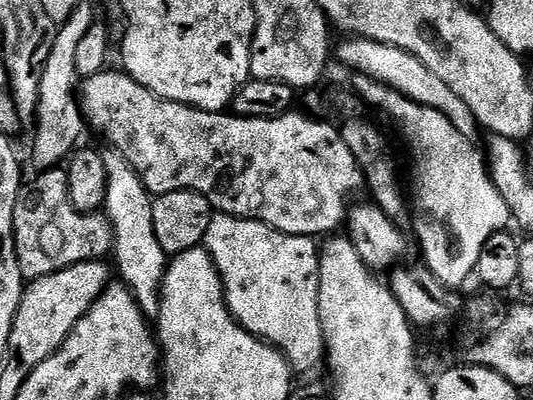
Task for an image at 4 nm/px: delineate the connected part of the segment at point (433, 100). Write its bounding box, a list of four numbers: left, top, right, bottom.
[337,36,481,139]

